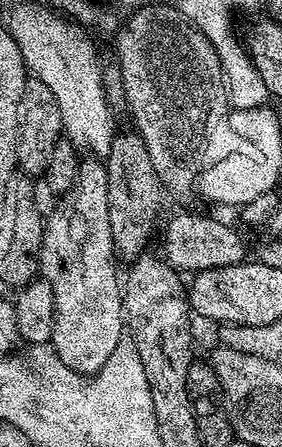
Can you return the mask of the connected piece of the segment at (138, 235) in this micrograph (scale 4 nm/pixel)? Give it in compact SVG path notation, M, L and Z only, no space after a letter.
M138 132L115 133L110 151L104 155L106 183L108 184L108 224L115 251L129 260L143 253L142 245L154 230L158 218L158 205L162 202L164 187L152 164L146 141Z

